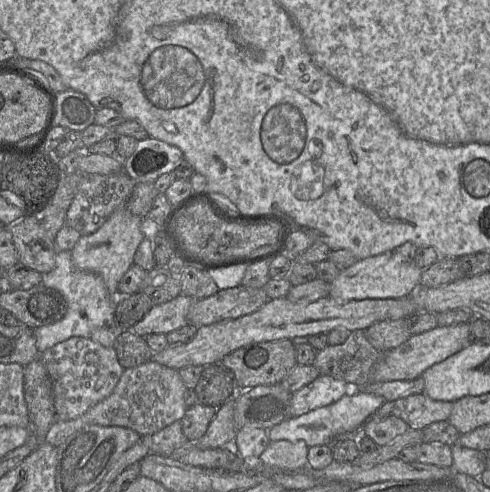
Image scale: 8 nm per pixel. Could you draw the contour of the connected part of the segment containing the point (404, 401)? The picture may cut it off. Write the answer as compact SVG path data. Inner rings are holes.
M422 393L385 402L371 417L396 416L409 428L422 431L433 423L448 421L452 407L453 402L435 401Z

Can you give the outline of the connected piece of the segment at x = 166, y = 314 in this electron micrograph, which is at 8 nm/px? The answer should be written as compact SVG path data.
M179 294L163 304L153 305L150 311L131 330L143 338L149 334L168 334L188 323L187 312L194 299Z

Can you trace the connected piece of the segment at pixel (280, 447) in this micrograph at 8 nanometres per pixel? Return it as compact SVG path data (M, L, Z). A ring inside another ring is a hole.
M270 441L259 457L260 470L302 471L307 467L308 449L304 441Z

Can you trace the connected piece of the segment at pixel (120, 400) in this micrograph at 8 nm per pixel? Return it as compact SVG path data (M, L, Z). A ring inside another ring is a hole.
M153 360L124 369L117 385L108 397L75 419L56 420L50 427L45 441L58 447L73 433L89 425L119 426L130 428L141 437L152 435L182 419L187 409L184 403L186 389L178 370Z

